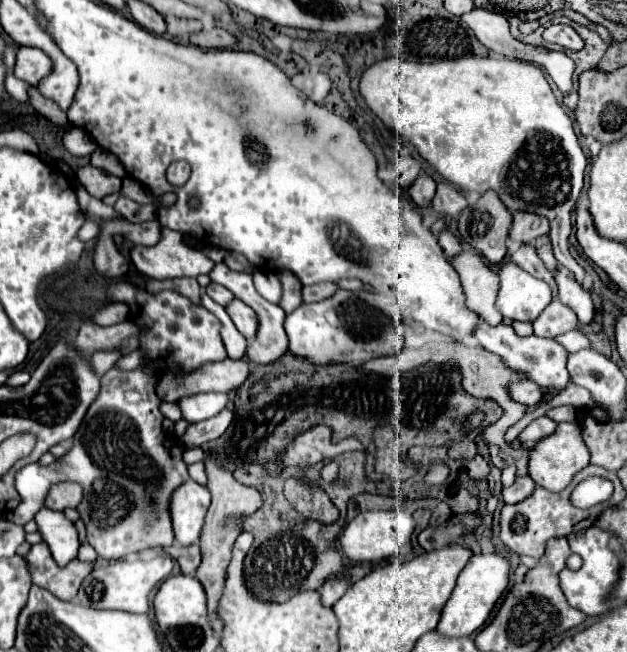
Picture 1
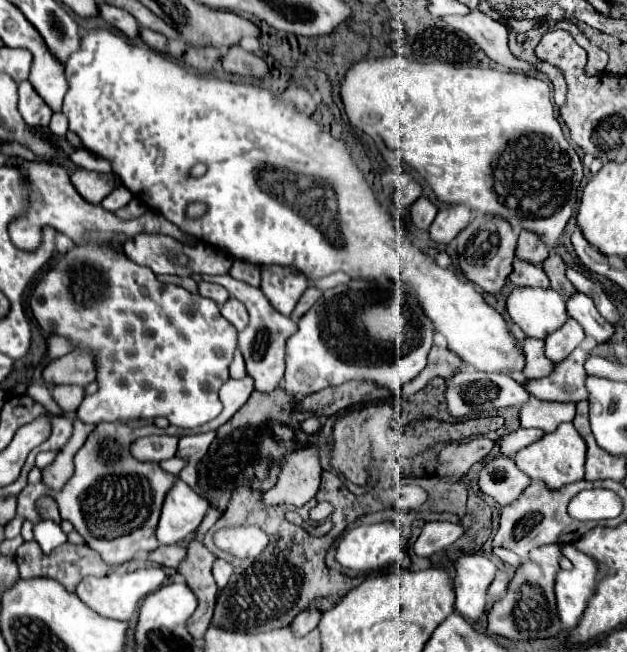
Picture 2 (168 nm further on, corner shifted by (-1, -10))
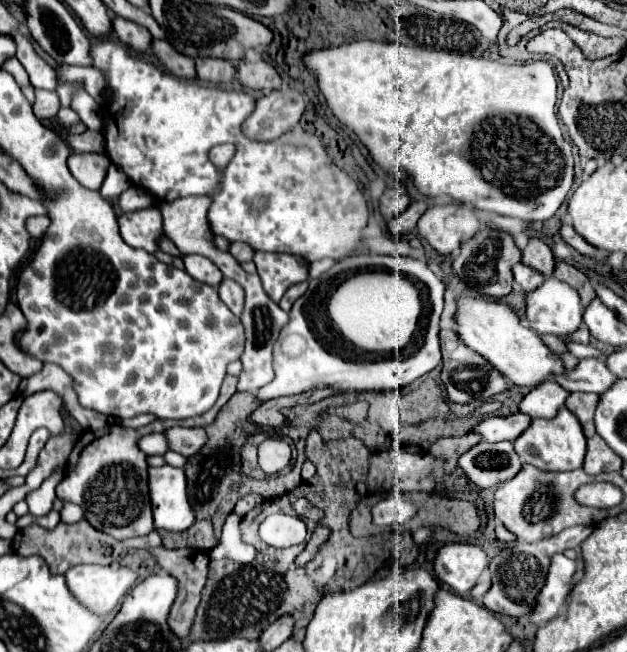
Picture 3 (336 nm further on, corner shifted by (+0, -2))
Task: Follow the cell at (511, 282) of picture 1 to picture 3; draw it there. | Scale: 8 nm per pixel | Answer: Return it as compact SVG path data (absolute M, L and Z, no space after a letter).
M554 276L526 296L526 316L538 334L572 334L582 326L582 312L578 292Z

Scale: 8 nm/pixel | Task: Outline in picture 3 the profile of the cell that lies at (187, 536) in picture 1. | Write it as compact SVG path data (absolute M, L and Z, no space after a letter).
M164 464L148 472L156 530L184 532L194 524L194 510L186 492L184 470Z

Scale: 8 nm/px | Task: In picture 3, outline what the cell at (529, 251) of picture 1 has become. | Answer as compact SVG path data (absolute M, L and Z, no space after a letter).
M522 262L514 264L512 272L514 272L514 280L522 286L524 292L532 292L544 280L544 274L538 274L538 270L534 270L534 268L530 268L530 266L522 264Z

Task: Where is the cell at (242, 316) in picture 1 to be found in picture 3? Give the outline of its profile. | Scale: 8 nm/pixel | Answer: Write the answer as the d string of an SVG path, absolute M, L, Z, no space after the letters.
M224 280L220 286L218 286L218 294L220 294L220 300L236 314L240 316L242 310L244 310L244 290L238 282L234 280Z

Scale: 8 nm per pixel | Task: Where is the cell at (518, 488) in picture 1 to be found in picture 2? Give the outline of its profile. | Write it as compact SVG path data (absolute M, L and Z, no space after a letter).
M495 456L487 460L479 472L479 490L495 498L501 506L519 498L519 494L529 486L531 478L523 474L509 456Z

